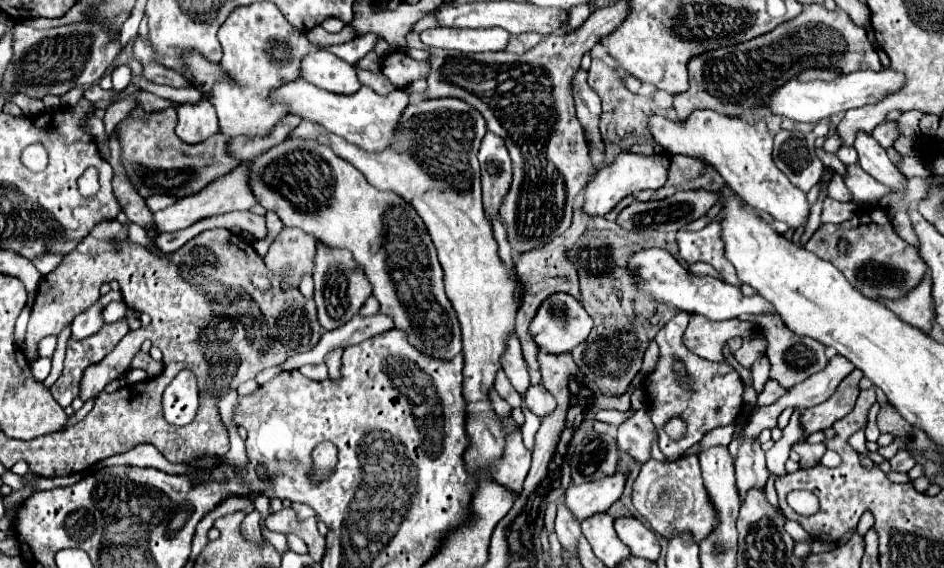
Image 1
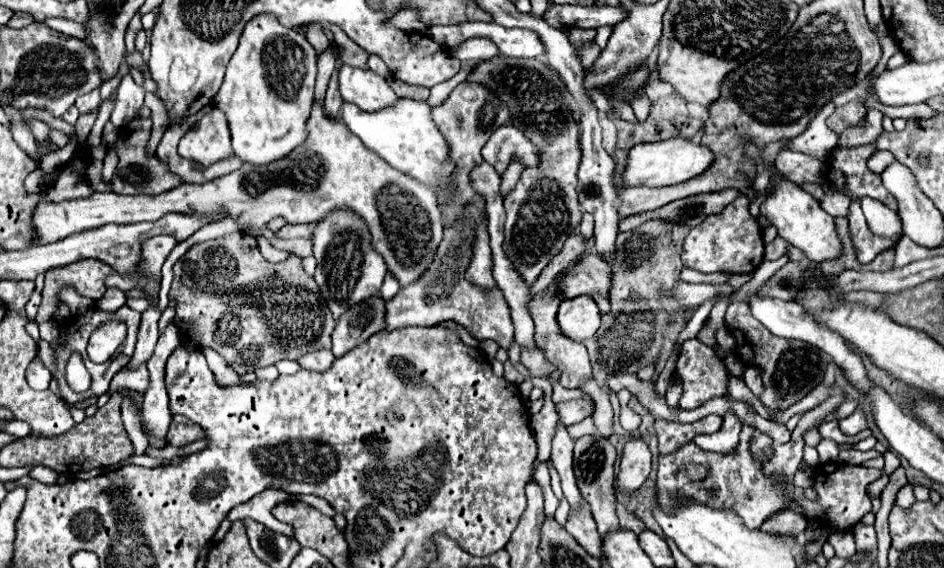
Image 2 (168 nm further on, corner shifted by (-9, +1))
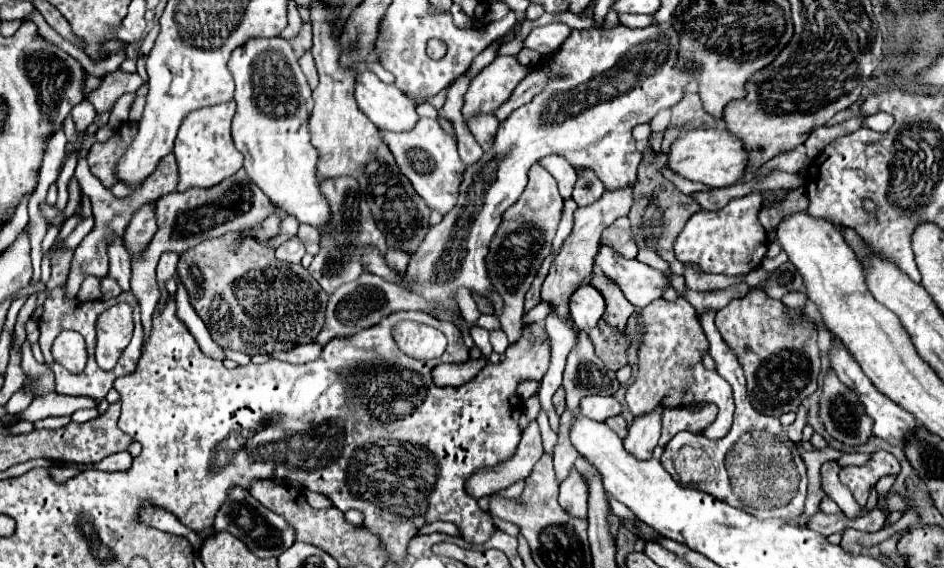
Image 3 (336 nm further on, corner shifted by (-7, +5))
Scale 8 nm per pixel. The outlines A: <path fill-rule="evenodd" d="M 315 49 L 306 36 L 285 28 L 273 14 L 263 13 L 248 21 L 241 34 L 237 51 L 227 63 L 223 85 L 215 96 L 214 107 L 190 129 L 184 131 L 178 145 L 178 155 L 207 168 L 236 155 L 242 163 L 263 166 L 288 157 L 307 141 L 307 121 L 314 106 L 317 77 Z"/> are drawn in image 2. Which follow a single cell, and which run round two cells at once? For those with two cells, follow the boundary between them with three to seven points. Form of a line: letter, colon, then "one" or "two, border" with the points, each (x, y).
A: two, border (214, 107), (218, 107), (227, 120), (231, 147), (234, 154)

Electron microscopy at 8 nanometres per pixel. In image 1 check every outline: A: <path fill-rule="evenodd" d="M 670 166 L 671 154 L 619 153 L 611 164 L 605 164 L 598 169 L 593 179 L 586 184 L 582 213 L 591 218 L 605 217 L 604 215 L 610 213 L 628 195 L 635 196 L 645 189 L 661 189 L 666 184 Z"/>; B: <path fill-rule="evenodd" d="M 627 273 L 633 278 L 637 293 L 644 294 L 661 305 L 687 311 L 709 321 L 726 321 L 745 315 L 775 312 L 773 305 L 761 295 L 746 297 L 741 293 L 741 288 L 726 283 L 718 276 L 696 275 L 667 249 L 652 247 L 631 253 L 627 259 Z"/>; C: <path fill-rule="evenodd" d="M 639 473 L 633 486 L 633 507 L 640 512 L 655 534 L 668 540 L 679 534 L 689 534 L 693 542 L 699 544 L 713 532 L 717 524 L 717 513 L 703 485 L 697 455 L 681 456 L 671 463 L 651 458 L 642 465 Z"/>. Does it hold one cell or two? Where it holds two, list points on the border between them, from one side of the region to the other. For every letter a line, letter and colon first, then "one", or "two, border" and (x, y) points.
A: one
B: one
C: one

